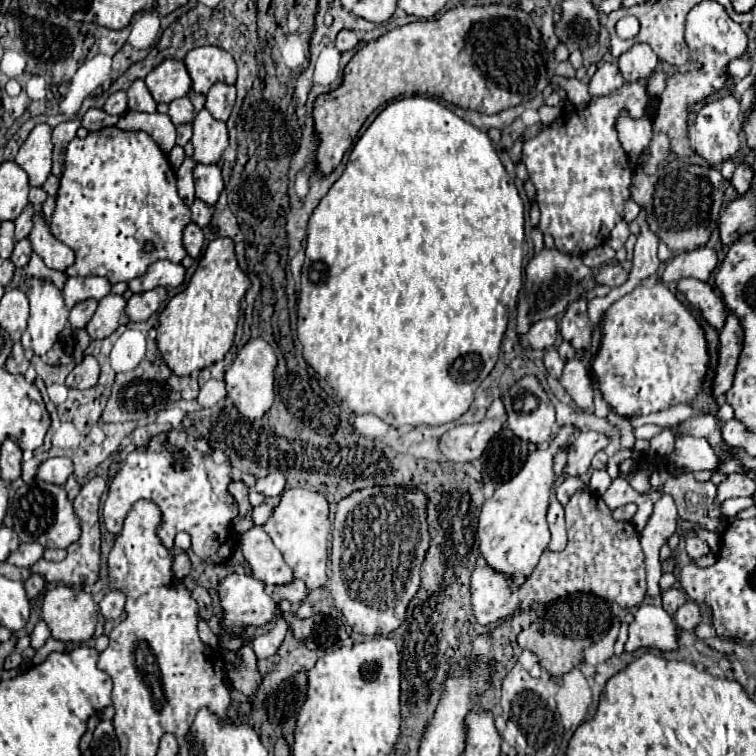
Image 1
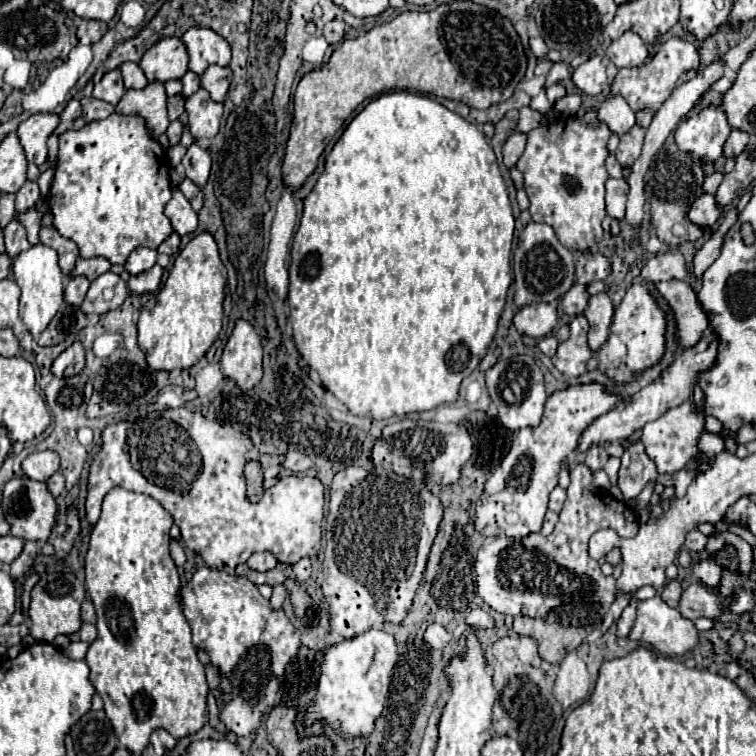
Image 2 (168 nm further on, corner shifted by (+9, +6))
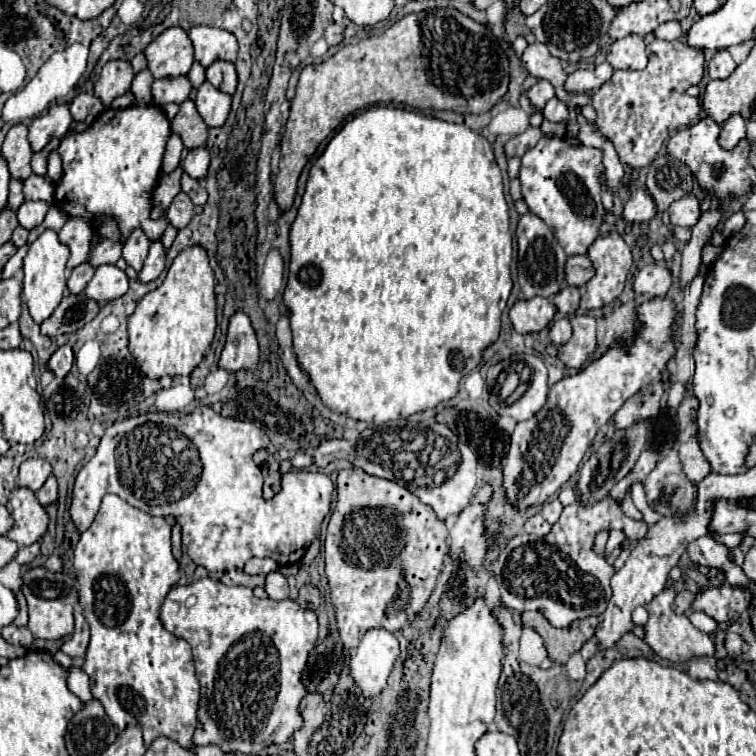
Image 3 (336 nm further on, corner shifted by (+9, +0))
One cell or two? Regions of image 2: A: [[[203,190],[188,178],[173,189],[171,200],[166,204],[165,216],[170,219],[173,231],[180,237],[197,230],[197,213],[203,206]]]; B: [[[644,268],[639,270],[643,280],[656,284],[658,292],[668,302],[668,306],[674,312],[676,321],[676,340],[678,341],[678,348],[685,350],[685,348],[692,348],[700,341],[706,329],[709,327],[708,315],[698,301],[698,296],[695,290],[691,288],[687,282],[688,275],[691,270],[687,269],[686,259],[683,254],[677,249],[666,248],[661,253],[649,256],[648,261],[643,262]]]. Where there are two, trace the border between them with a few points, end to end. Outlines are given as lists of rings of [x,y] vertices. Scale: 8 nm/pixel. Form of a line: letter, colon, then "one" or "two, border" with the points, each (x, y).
A: two, border (177, 187), (187, 200), (196, 213)
B: two, border (686, 280), (673, 278), (656, 284)

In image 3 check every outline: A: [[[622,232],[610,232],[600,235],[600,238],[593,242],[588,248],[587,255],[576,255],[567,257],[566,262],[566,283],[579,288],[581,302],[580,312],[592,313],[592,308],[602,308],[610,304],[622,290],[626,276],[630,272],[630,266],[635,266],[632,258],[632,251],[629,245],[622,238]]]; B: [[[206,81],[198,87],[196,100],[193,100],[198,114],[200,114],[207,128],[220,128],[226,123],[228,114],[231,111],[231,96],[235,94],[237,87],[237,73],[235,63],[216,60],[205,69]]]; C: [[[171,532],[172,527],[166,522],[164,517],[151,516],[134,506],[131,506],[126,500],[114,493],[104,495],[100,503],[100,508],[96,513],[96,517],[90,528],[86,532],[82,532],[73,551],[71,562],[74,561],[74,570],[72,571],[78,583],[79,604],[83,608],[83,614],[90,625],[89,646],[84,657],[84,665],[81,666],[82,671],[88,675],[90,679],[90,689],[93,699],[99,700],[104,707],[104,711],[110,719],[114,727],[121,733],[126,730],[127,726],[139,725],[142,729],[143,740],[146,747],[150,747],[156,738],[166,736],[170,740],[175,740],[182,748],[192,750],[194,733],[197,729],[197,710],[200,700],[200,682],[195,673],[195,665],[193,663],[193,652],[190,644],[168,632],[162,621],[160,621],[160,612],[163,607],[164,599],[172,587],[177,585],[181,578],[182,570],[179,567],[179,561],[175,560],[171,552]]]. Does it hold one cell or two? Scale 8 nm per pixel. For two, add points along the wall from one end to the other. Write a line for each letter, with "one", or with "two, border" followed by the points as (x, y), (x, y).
A: two, border (587, 254), (594, 274), (587, 282), (578, 287)
B: two, border (206, 81), (209, 81), (216, 88), (230, 96)
C: one

